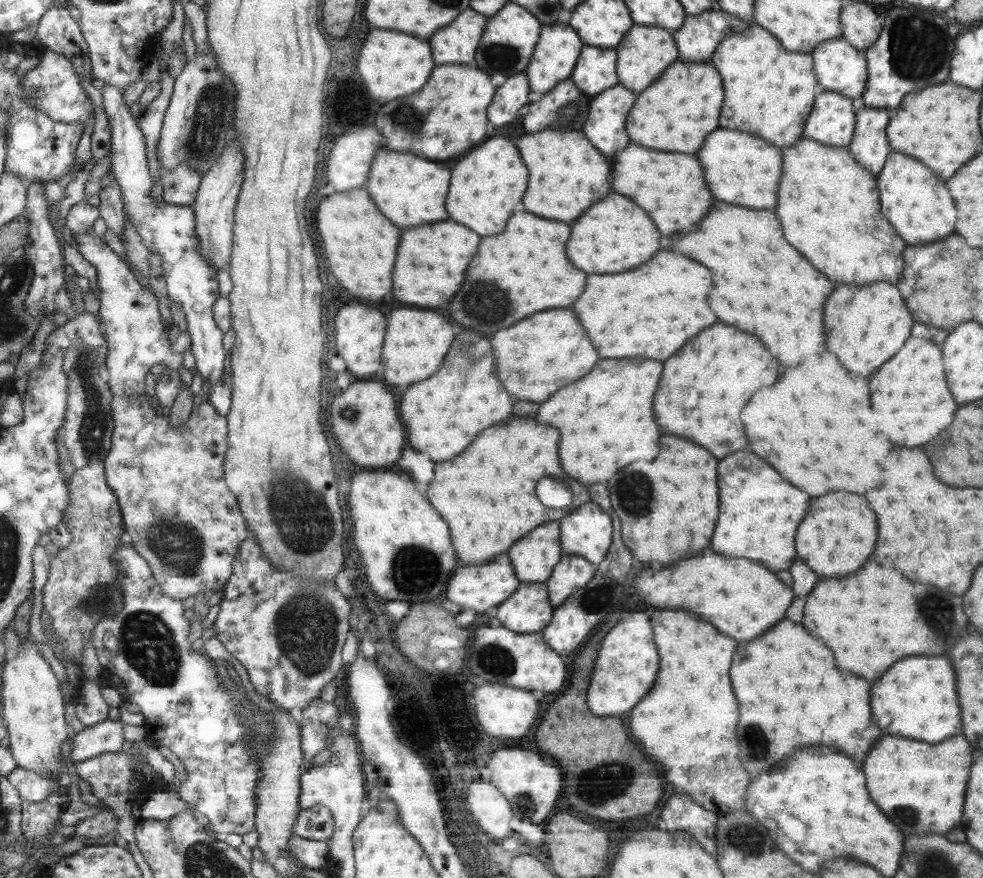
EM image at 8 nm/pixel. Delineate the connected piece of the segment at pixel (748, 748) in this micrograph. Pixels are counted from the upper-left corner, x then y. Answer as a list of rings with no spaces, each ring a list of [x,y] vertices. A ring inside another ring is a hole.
[[[780,620],[768,630],[768,634],[754,638],[752,642],[742,642],[740,650],[736,650],[736,662],[732,662],[730,670],[731,685],[736,686],[736,698],[740,698],[739,757],[746,768],[748,758],[750,764],[756,764],[752,766],[752,776],[760,774],[760,770],[764,768],[774,766],[776,762],[782,762],[790,750],[810,744],[836,744],[844,754],[848,754],[848,758],[856,758],[856,762],[862,762],[870,748],[882,736],[880,728],[872,722],[870,682],[852,676],[845,670],[838,670],[832,650],[820,644],[816,636],[806,632],[802,624]],[[796,682],[804,682],[802,686],[808,688],[788,688]]]

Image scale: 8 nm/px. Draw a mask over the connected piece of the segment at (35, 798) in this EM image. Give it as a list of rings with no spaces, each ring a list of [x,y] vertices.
[[[22,767],[9,774],[9,780],[20,790],[25,801],[42,803],[51,799],[56,800],[60,788],[60,779],[46,777]]]

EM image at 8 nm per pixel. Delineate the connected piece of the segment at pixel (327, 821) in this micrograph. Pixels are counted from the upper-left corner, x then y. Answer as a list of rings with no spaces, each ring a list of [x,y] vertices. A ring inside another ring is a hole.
[[[312,806],[300,810],[298,821],[293,826],[293,834],[306,840],[330,840],[335,829],[335,822],[326,806]]]

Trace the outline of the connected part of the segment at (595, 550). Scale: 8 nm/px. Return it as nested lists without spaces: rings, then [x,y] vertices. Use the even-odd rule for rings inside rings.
[[[590,501],[559,520],[564,552],[599,565],[606,560],[613,539],[610,515]]]

